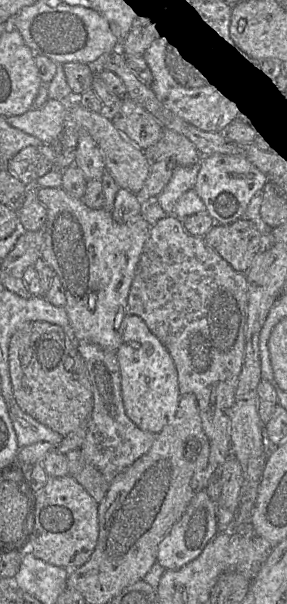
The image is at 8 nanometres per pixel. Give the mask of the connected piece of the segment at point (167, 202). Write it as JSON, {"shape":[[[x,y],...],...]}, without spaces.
{"shape":[[[199,164],[189,167],[177,166],[162,192],[154,199],[168,214],[173,214],[173,209],[178,199],[188,190],[194,188]]]}

